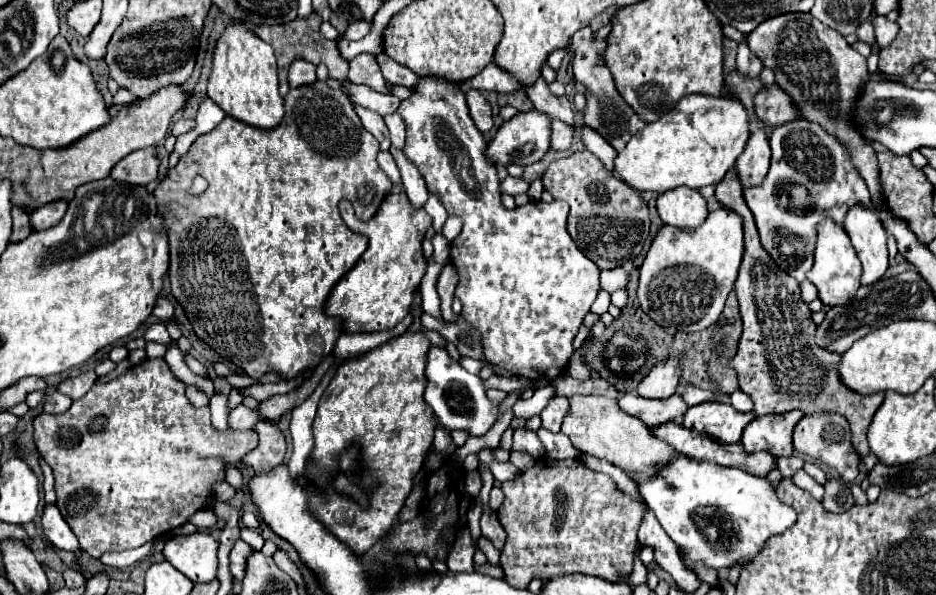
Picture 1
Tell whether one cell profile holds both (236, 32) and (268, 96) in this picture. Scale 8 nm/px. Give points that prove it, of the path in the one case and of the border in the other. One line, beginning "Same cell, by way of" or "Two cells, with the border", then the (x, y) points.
Same cell, by way of (236, 53), (233, 71), (261, 95)

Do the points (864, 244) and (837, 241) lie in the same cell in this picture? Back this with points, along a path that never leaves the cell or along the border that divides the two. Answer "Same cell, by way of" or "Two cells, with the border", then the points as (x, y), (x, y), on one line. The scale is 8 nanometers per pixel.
Two cells, with the border (844, 226), (845, 231), (848, 233), (848, 238), (850, 238), (852, 246), (855, 248), (857, 257), (862, 263), (862, 285)

